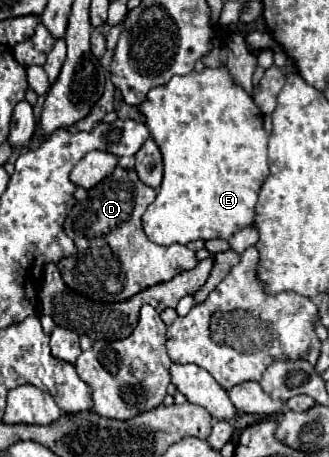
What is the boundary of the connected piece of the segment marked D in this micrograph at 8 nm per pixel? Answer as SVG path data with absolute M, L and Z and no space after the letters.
M116 167L110 177L88 191L88 197L78 201L66 219L66 235L76 243L78 253L58 263L64 283L94 301L116 303L130 299L150 285L170 281L182 271L194 269L198 259L186 245L162 247L146 239L140 217L154 199L156 191L146 187L134 169L122 167Z

